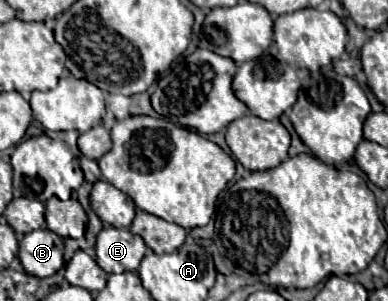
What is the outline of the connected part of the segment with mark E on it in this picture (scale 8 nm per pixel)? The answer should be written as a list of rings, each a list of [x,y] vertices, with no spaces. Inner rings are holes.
[[[105,226],[97,236],[97,264],[107,274],[137,270],[147,246],[141,236],[131,234],[127,228]]]

